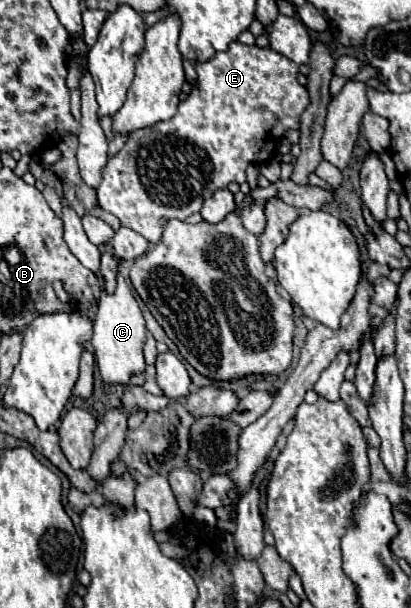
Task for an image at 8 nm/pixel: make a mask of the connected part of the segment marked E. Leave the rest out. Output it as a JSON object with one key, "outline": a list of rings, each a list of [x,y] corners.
{"outline":[[[234,41],[234,43],[228,47],[228,51],[216,53],[216,55],[214,55],[212,59],[208,59],[208,61],[198,61],[198,63],[194,63],[194,69],[196,69],[196,73],[198,73],[198,79],[196,79],[196,83],[194,83],[194,87],[192,87],[192,93],[186,97],[186,101],[182,101],[182,103],[178,105],[178,113],[176,113],[168,123],[156,123],[156,125],[152,125],[152,127],[144,127],[144,129],[132,131],[130,137],[128,137],[128,141],[126,141],[126,145],[124,145],[116,155],[108,157],[106,167],[102,167],[102,183],[98,185],[98,205],[100,205],[104,211],[116,215],[124,227],[134,229],[136,233],[140,233],[142,237],[146,237],[150,243],[158,243],[158,241],[160,241],[162,231],[164,231],[164,227],[166,227],[166,223],[168,223],[170,219],[182,219],[182,221],[184,221],[184,219],[190,217],[192,213],[198,213],[198,211],[202,209],[202,203],[204,203],[214,191],[228,187],[232,181],[244,183],[244,181],[246,181],[246,167],[248,167],[250,163],[260,165],[260,163],[268,161],[268,159],[274,155],[274,149],[278,147],[278,141],[280,141],[280,137],[284,135],[284,131],[288,131],[288,129],[298,129],[298,119],[300,119],[302,111],[308,107],[308,103],[310,103],[306,87],[300,85],[298,79],[296,79],[296,75],[298,75],[298,65],[292,63],[290,59],[278,55],[278,53],[272,51],[272,49],[260,49],[260,47],[256,47],[256,45],[250,47],[250,45],[242,45],[242,43]]]}

